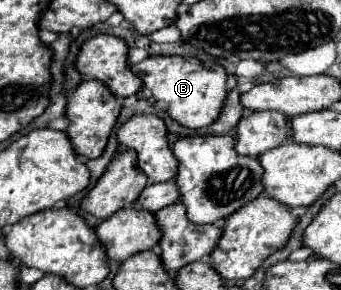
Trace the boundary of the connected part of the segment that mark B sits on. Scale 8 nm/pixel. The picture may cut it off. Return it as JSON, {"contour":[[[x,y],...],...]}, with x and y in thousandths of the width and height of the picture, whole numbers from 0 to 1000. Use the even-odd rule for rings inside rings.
{"contour":[[[434,197],[387,231],[393,252],[416,252],[422,300],[446,314],[446,334],[493,362],[493,397],[540,438],[610,438],[622,431],[669,334],[669,252],[645,217],[587,210],[575,197]]]}

